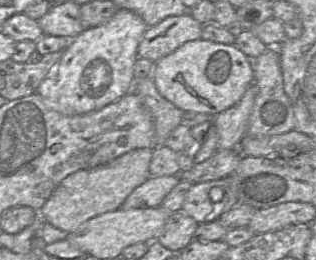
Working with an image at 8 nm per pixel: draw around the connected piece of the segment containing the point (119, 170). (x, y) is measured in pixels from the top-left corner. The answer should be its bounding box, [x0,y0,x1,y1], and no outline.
[39,148,151,233]

